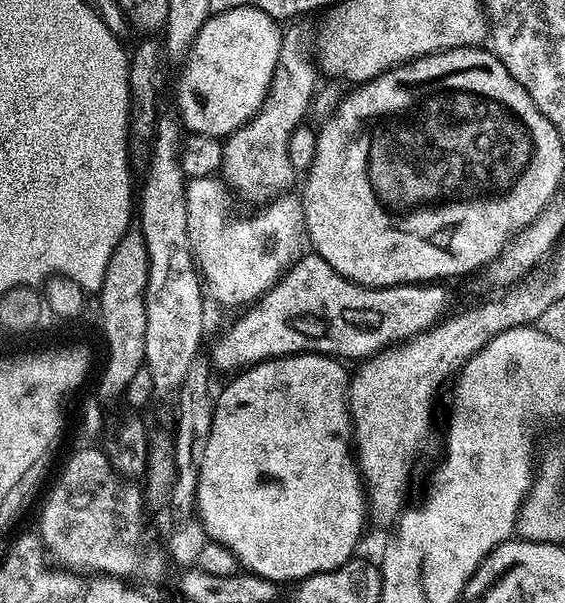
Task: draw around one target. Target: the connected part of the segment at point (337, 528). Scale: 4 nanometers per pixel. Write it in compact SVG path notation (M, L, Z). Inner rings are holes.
M305 353L302 355L283 355L280 359L267 359L265 363L254 363L239 372L224 387L224 392L215 396L213 425L210 439L206 444L201 473L198 474L196 506L204 531L209 540L226 545L236 554L239 566L253 575L261 575L278 585L295 584L297 581L338 569L346 565L357 554L360 534L364 531L364 507L366 511L366 483L354 454L354 426L352 408L348 396L350 384L349 368L339 358L330 355Z

